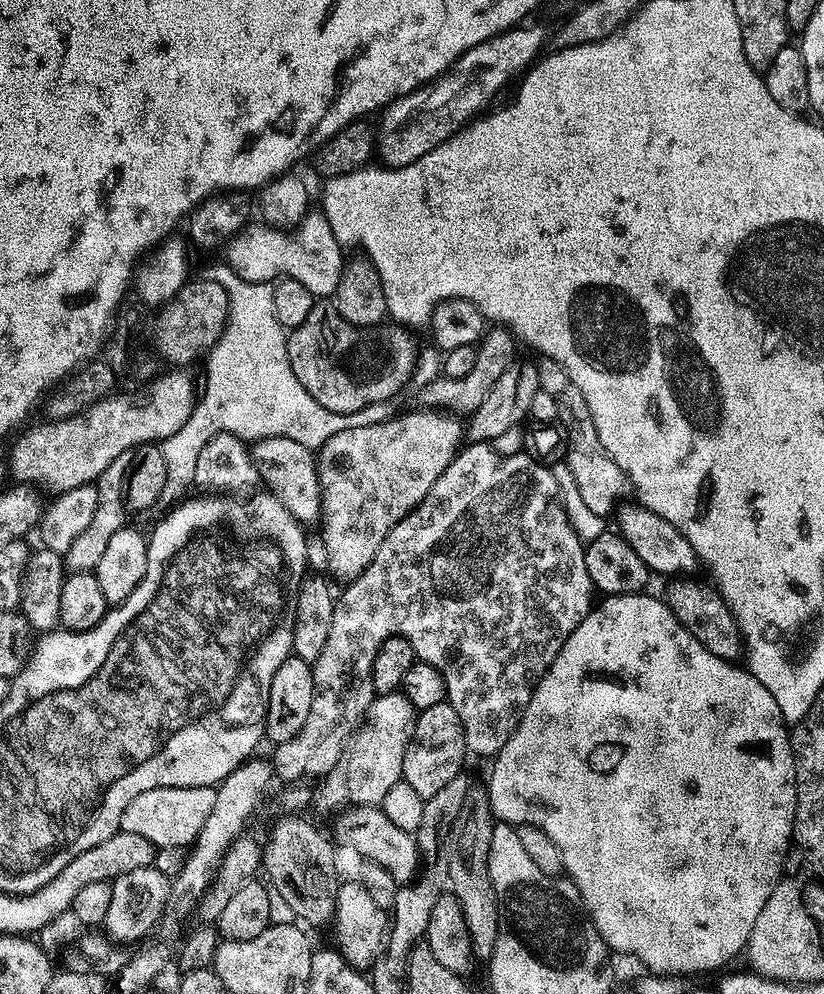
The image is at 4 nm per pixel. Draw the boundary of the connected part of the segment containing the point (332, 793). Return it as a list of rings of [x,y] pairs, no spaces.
[[[403,691],[377,695],[369,703],[368,712],[353,732],[352,739],[344,745],[338,762],[323,777],[325,802],[336,809],[348,805],[383,805],[390,786],[394,786],[404,775],[404,755],[417,715],[417,709],[404,697]]]

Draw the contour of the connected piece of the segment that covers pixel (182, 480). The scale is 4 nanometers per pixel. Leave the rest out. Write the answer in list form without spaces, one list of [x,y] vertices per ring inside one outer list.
[[[219,262],[213,266],[209,272],[206,272],[207,279],[218,282],[218,286],[222,286],[222,290],[226,290],[228,295],[228,324],[224,327],[224,333],[218,338],[218,342],[207,353],[206,361],[208,365],[204,368],[204,388],[199,393],[196,401],[196,408],[190,414],[190,418],[186,422],[186,426],[182,426],[182,430],[178,430],[174,434],[170,434],[170,438],[166,438],[160,444],[162,450],[162,458],[166,458],[166,482],[162,486],[162,494],[160,495],[159,507],[164,510],[171,509],[173,506],[181,503],[189,495],[188,487],[194,484],[194,466],[198,462],[198,454],[202,454],[202,446],[206,446],[206,442],[210,442],[210,438],[214,438],[223,432],[229,432],[245,442],[255,442],[257,440],[265,440],[271,436],[281,436],[282,438],[290,438],[294,442],[298,442],[307,448],[318,450],[327,440],[334,434],[338,434],[338,430],[342,430],[346,426],[346,416],[343,412],[331,412],[322,406],[318,406],[318,402],[314,402],[314,398],[310,398],[310,394],[306,390],[306,386],[302,386],[302,382],[298,382],[298,378],[294,378],[294,370],[290,366],[290,358],[288,357],[288,336],[286,329],[280,325],[278,318],[274,318],[274,298],[272,297],[272,288],[268,284],[251,284],[246,282],[240,276],[233,274],[232,269],[227,263]]]

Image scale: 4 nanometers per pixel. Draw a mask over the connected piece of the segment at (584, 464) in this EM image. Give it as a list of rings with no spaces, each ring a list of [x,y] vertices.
[[[544,358],[539,361],[540,390],[547,392],[557,400],[559,419],[563,421],[568,432],[568,455],[566,457],[570,473],[574,476],[579,495],[586,506],[594,514],[608,518],[613,515],[614,509],[625,499],[630,492],[630,481],[627,474],[618,466],[610,454],[606,454],[606,446],[602,446],[602,438],[598,438],[598,430],[594,430],[594,418],[590,418],[590,406],[586,406],[586,398],[582,398],[582,390],[574,386],[570,374],[558,362]]]

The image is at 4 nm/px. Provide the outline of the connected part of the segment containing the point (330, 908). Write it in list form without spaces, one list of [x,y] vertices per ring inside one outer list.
[[[288,815],[292,816],[284,816],[273,822],[268,841],[263,841],[263,875],[268,875],[267,883],[271,891],[278,900],[280,895],[281,902],[297,916],[293,916],[297,921],[305,925],[327,925],[336,909],[336,890],[342,883],[342,877],[336,873],[337,849],[329,837],[328,841],[310,821],[300,817],[303,815]]]

